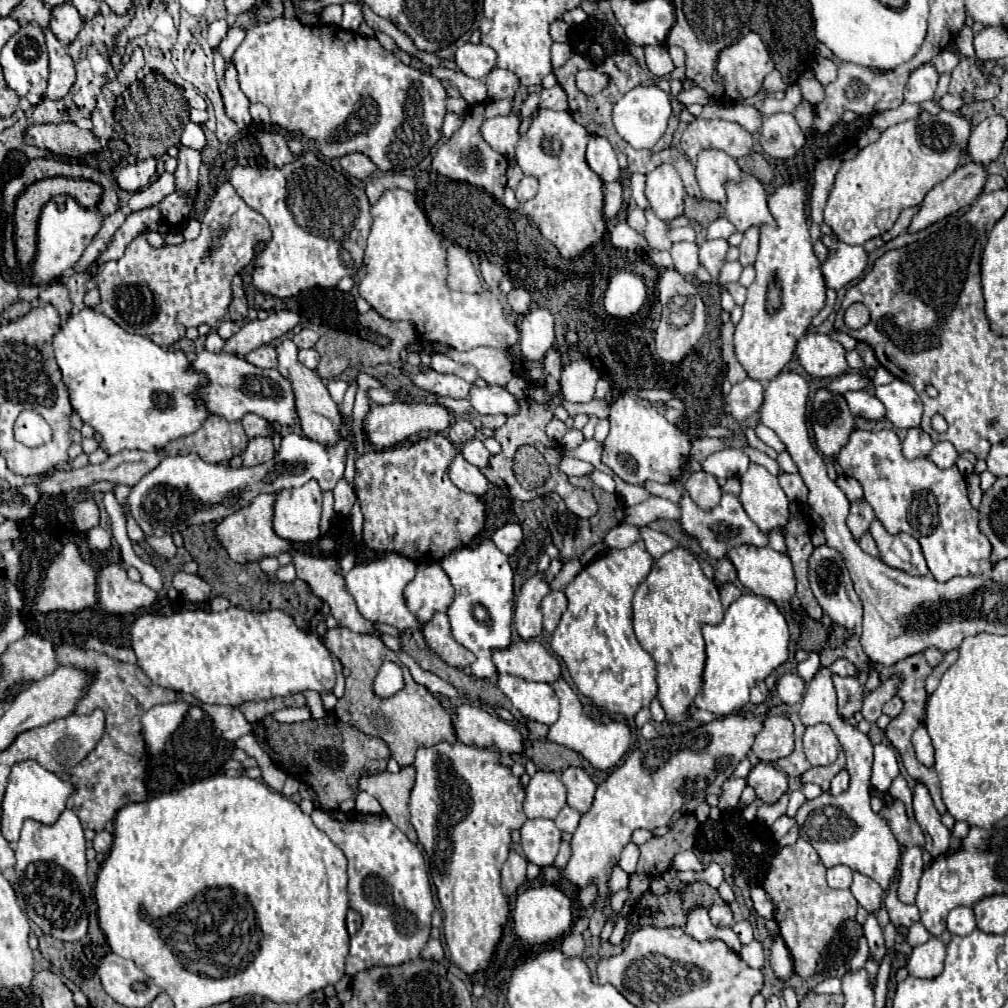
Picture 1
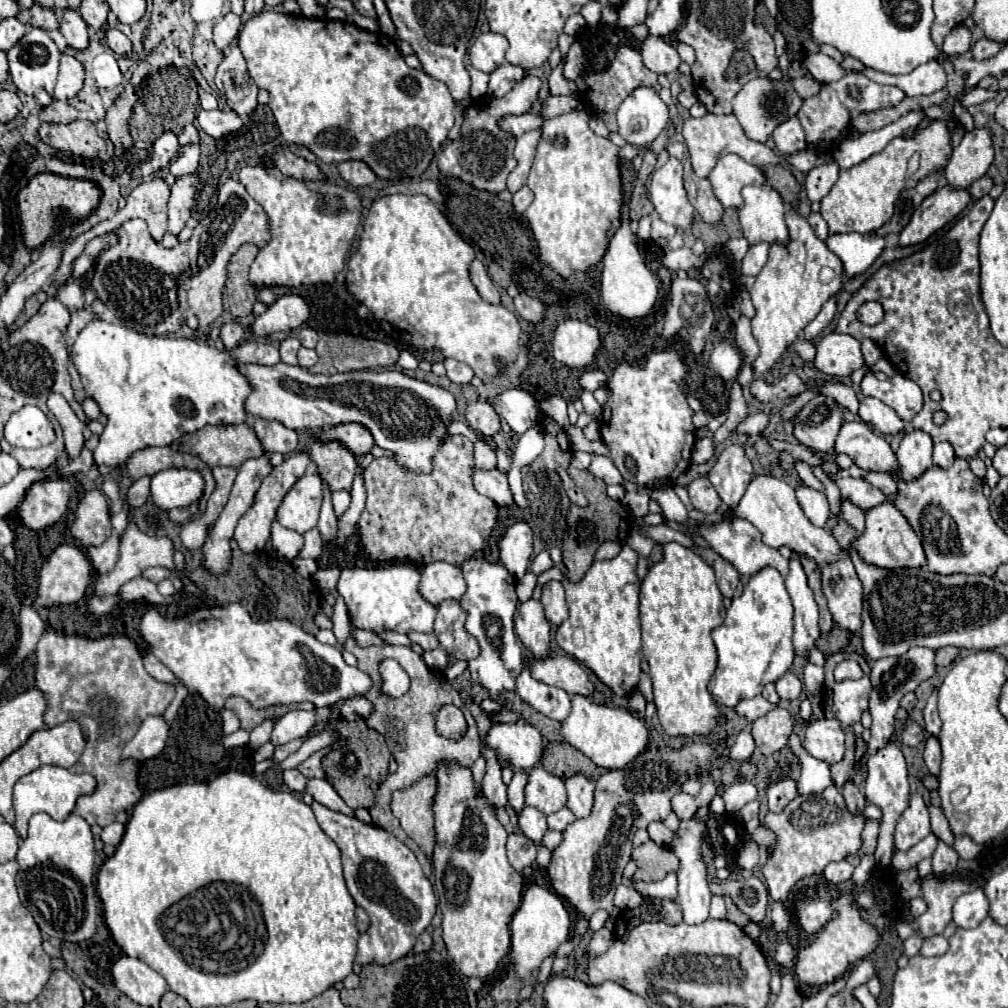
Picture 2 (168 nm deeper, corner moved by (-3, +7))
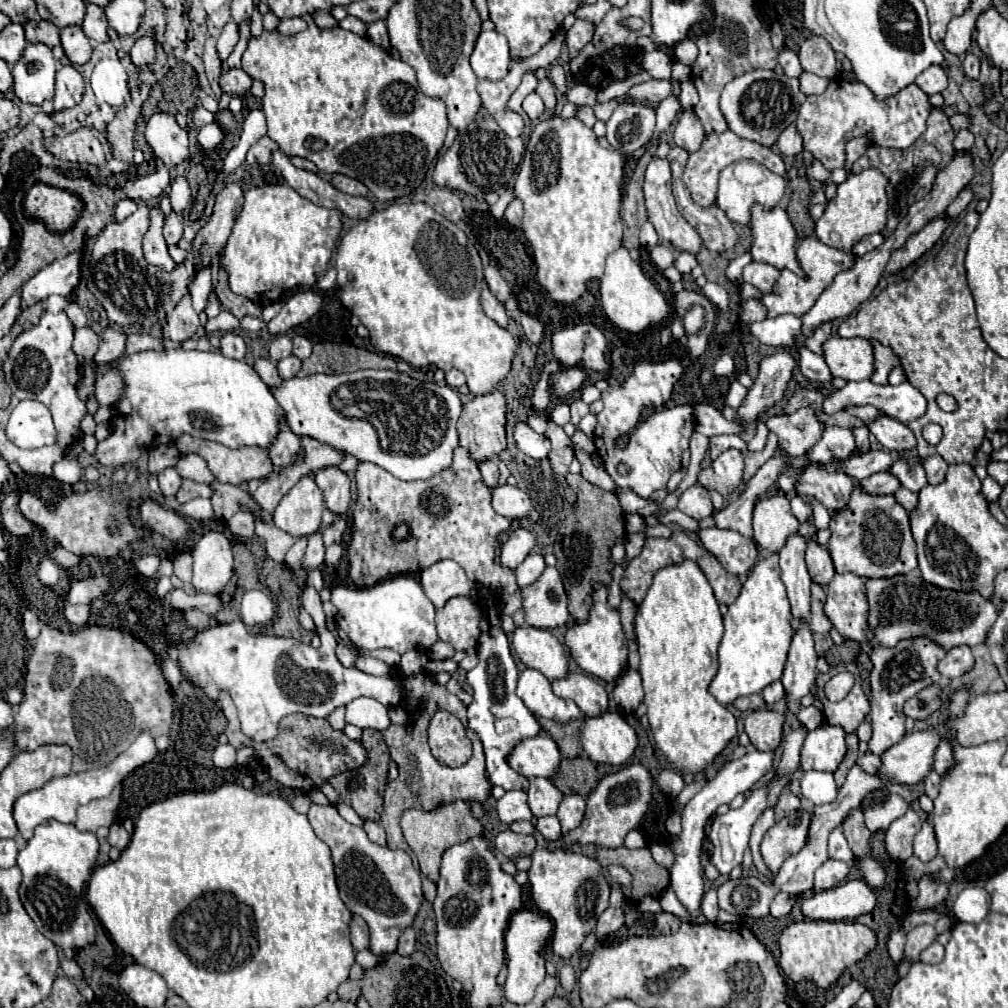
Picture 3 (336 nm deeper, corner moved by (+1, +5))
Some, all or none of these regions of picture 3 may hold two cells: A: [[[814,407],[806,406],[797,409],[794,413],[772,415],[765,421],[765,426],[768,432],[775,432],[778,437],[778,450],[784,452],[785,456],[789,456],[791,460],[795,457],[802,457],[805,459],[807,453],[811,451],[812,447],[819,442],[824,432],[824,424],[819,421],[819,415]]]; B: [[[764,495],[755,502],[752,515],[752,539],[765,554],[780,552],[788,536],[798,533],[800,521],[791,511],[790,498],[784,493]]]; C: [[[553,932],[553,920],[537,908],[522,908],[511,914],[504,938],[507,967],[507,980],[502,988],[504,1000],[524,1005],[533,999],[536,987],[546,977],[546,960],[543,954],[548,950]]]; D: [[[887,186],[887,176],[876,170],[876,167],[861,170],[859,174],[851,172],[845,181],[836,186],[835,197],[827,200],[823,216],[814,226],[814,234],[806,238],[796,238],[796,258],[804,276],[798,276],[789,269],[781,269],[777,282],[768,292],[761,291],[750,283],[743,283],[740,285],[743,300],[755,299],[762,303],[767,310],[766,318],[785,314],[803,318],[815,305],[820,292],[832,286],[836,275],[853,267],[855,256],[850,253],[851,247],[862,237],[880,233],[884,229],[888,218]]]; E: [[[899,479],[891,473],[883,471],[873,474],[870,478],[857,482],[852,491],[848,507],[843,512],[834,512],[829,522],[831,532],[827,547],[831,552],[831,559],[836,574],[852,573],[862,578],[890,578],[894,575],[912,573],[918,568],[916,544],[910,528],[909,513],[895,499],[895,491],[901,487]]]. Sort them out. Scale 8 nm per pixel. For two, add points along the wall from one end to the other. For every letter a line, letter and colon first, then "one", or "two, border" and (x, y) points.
A: one
B: one
C: one
D: two, border (813, 235), (824, 244), (849, 250)
E: two, border (857, 486), (870, 494), (893, 495)

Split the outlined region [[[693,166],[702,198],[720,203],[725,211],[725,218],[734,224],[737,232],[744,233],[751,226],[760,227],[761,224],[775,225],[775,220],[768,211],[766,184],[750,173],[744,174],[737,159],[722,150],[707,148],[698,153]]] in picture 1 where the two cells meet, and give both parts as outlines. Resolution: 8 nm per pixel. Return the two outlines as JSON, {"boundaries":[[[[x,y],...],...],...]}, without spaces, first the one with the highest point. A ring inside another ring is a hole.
{"boundaries":[[[[707,148],[698,153],[693,166],[702,198],[721,205],[726,197],[725,183],[739,181],[744,175],[737,159],[715,148]]],[[[747,173],[739,181],[725,183],[726,197],[722,203],[725,218],[744,233],[751,226],[761,224],[775,225],[772,214],[768,211],[766,184]]]]}

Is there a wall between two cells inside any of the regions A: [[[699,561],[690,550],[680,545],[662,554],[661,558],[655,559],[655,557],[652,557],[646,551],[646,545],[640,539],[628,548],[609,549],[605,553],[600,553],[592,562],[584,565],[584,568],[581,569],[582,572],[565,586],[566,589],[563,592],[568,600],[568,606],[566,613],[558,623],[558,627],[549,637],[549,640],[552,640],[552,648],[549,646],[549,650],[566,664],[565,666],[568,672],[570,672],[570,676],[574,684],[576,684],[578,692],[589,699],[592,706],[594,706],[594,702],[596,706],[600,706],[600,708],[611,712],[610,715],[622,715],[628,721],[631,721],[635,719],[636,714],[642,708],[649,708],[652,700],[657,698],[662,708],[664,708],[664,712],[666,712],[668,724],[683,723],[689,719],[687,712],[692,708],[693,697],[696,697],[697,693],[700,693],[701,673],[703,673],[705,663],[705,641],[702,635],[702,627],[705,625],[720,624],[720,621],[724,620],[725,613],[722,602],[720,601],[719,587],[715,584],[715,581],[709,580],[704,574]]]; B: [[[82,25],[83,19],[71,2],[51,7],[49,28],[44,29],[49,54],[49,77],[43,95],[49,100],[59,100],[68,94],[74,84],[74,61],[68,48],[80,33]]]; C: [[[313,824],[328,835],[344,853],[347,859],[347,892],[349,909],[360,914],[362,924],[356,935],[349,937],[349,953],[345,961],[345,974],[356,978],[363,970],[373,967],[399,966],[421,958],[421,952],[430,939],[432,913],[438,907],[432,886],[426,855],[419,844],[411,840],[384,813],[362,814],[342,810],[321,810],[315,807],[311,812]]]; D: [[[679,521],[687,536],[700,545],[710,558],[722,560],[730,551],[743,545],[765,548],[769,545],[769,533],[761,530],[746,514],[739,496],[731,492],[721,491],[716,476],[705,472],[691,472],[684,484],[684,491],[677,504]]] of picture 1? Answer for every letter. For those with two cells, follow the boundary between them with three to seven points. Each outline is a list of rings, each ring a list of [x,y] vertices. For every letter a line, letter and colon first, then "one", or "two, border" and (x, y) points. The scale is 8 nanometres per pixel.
A: two, border (655, 559), (650, 571), (633, 593), (632, 628), (639, 645), (655, 662), (657, 697)
B: two, border (49, 28), (61, 41), (69, 44)
C: one
D: two, border (684, 489), (704, 509), (715, 506), (723, 491)

